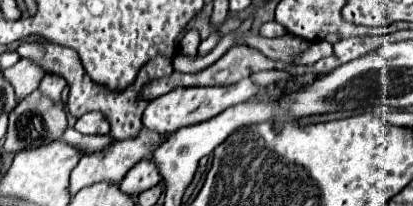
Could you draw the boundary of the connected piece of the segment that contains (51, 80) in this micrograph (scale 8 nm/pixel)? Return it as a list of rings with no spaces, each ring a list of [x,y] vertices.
[[[44,75],[44,79],[40,82],[39,90],[42,92],[44,97],[48,97],[48,99],[52,99],[54,103],[62,103],[64,105],[64,101],[62,101],[62,89],[66,87],[66,81],[62,79],[62,77],[58,77],[58,75]]]

